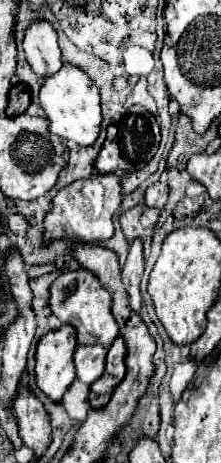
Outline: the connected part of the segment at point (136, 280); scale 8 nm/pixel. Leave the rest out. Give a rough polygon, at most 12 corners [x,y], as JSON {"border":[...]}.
{"border":[[140,239],[130,243],[122,267],[122,283],[130,307],[140,311],[140,279],[144,273],[144,251]]}

